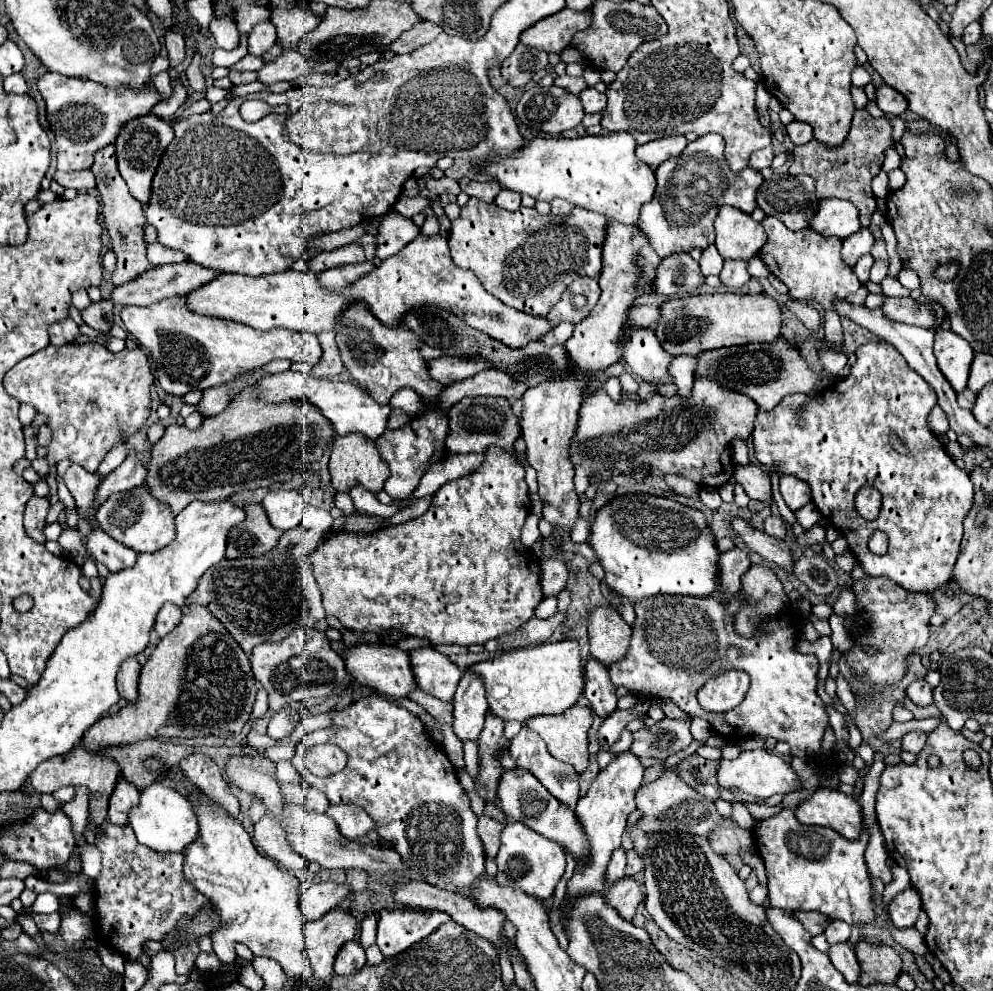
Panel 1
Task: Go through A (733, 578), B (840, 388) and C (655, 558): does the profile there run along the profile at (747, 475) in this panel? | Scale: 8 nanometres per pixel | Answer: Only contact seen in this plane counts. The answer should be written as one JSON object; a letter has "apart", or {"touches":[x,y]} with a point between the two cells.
{"A":"apart","B":{"touches":[761,464]},"C":"apart"}

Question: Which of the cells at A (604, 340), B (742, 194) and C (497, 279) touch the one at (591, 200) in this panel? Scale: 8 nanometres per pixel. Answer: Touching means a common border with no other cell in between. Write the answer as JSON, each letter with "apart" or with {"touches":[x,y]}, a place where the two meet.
{"A":{"touches":[621,222]},"B":{"touches":[648,200]},"C":{"touches":[593,211]}}

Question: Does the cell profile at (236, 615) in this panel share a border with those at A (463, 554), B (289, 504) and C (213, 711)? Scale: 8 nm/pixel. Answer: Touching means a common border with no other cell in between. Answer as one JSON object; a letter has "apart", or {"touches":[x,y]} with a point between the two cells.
{"A":{"touches":[313,573]},"B":{"touches":[300,522]},"C":{"touches":[220,623]}}

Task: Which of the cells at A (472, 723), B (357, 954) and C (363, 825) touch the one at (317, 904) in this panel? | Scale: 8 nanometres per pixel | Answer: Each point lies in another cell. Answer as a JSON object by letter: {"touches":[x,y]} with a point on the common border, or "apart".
{"A":"apart","B":"apart","C":"apart"}

